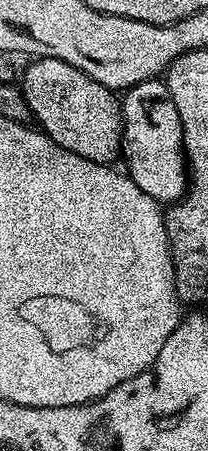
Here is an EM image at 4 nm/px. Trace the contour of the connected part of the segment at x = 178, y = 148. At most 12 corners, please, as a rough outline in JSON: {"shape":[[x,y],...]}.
{"shape":[[164,80],[124,90],[121,153],[159,203],[180,201],[187,162]]}

